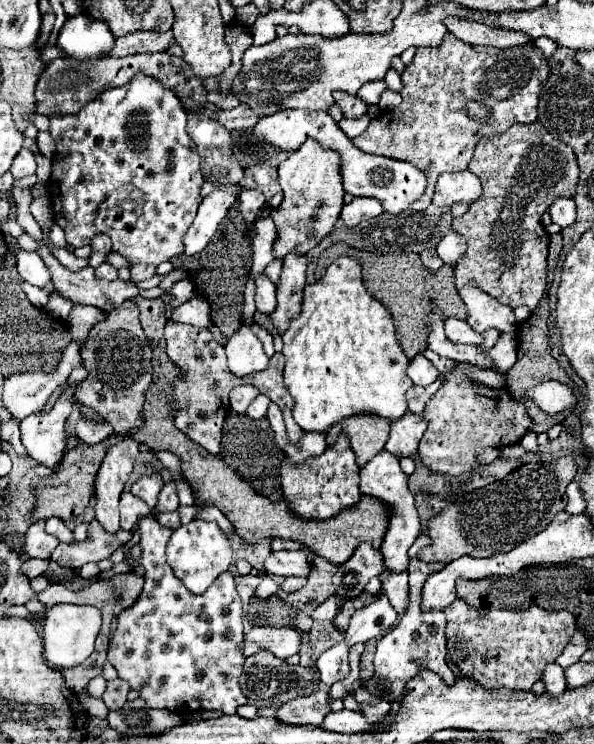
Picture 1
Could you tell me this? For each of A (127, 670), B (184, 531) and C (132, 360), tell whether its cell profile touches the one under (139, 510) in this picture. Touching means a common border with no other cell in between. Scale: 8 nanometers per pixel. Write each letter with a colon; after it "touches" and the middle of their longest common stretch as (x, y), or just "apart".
A: touches (139, 518)
B: apart
C: apart

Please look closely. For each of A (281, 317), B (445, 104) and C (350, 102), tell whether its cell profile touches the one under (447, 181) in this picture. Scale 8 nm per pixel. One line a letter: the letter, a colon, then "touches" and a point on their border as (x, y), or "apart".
A: apart
B: touches (441, 174)
C: apart

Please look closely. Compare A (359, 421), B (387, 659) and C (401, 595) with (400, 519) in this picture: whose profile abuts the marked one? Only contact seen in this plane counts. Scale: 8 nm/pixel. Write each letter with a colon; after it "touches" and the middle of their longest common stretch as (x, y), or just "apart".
A: touches (370, 460)
B: touches (408, 551)
C: touches (397, 573)

